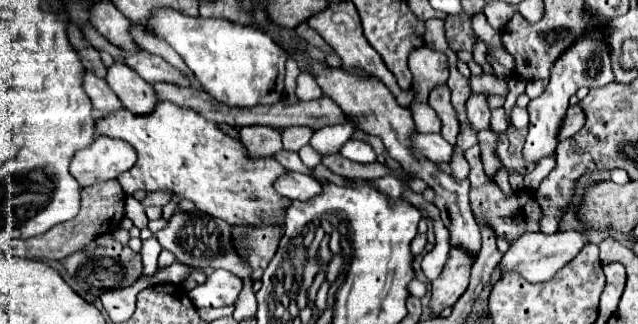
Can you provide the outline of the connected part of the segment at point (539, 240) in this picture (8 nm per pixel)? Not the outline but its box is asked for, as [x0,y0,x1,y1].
[500,230,588,282]

